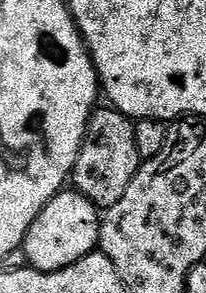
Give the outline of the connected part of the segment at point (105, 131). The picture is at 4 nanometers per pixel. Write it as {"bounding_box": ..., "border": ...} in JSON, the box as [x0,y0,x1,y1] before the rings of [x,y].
{"bounding_box":[69,107,140,211],"border":[[[99,107],[91,114],[69,181],[74,192],[80,193],[100,210],[105,211],[113,203],[117,203],[121,195],[125,195],[125,190],[129,183],[133,183],[133,175],[137,175],[140,164],[135,121],[123,113],[118,113],[116,109]]]}

